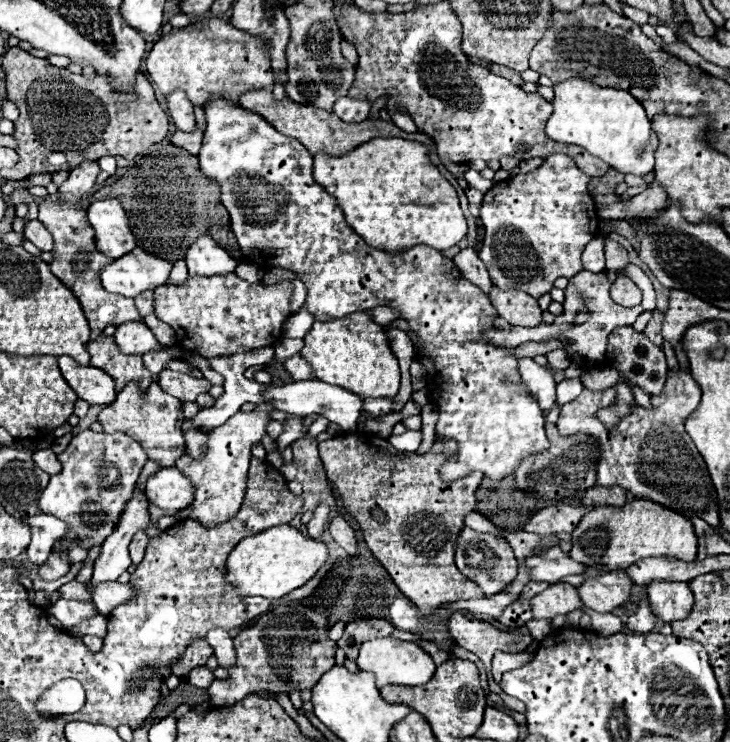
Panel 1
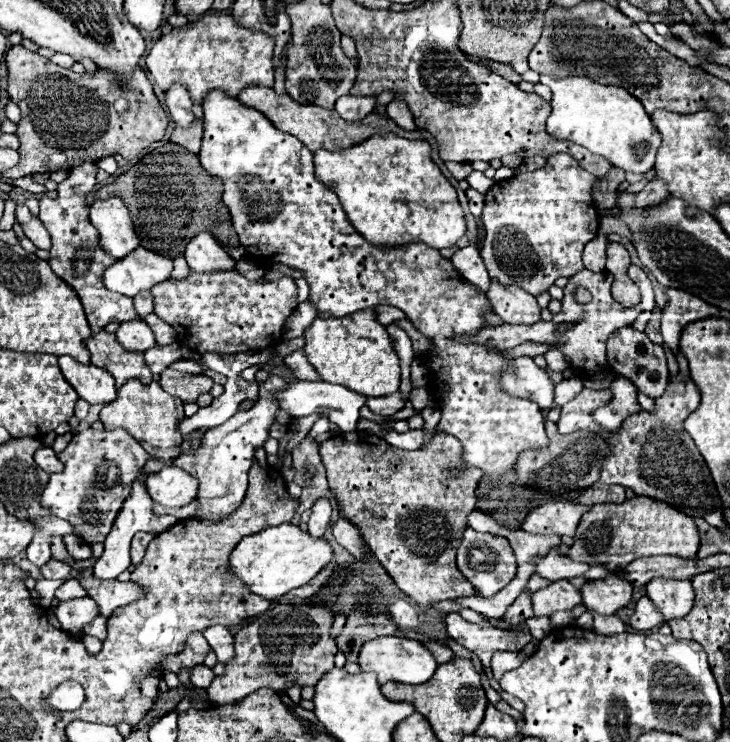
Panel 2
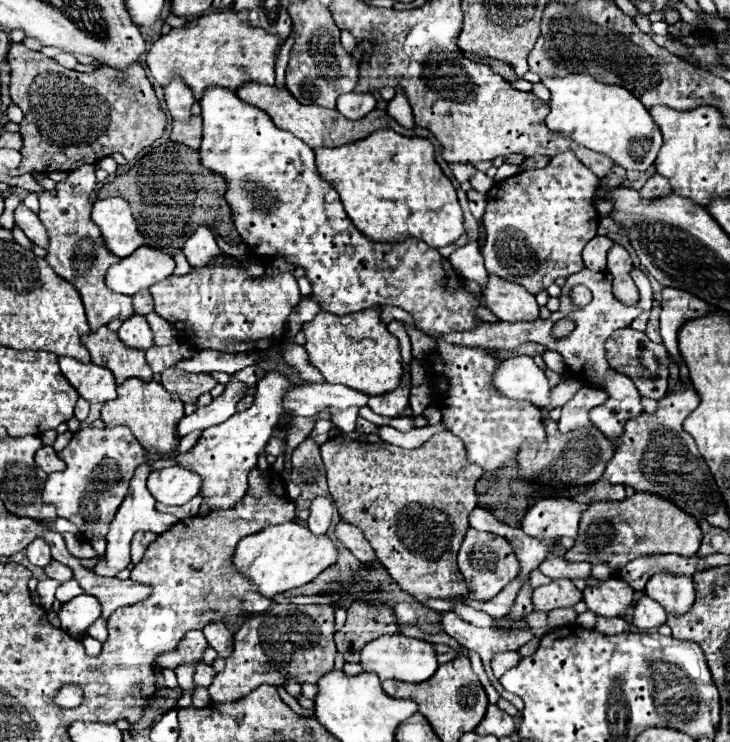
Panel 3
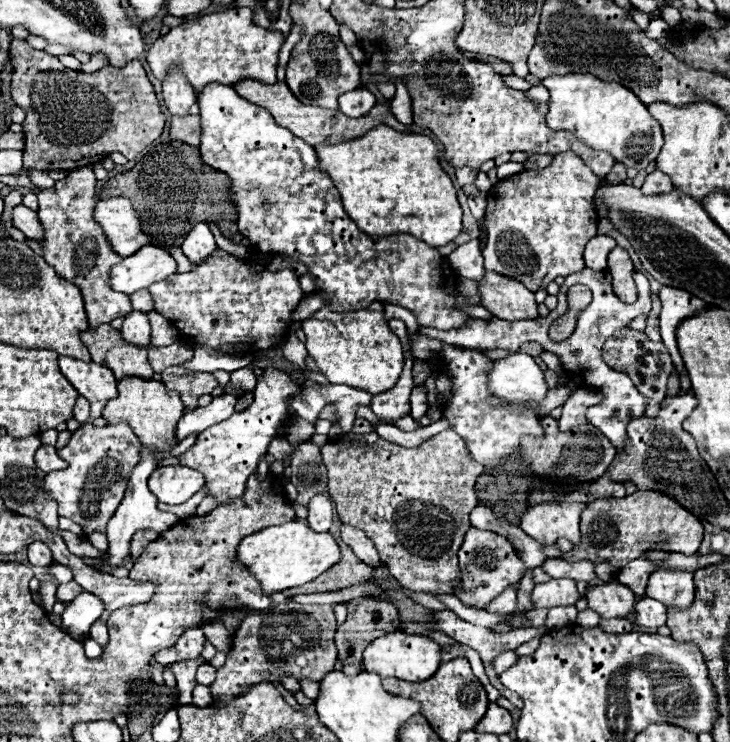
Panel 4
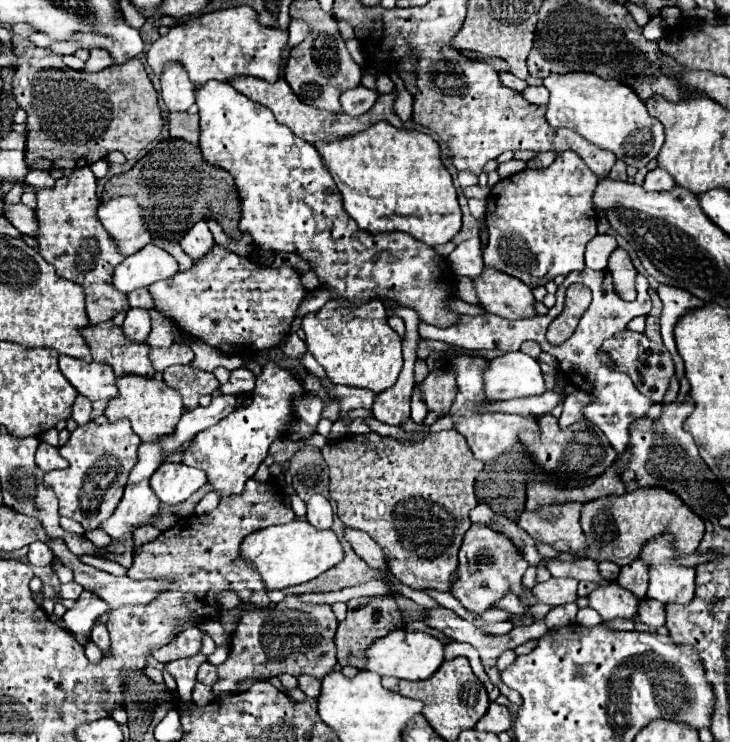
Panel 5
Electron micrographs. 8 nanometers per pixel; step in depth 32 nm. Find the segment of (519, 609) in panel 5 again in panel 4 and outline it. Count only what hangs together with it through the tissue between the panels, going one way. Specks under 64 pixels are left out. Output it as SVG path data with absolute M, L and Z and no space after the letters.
M508 588L506 594L500 594L492 606L486 606L488 612L498 612L498 614L514 614L518 612L518 606L516 606L516 590L514 588Z

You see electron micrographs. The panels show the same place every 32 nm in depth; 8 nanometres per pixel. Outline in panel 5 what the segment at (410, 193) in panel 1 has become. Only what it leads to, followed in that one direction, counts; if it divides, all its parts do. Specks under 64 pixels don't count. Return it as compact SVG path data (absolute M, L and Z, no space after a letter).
M386 120L372 124L364 132L346 136L344 140L334 142L318 142L318 152L326 168L330 170L342 198L346 212L356 220L360 228L366 232L406 232L412 238L428 244L438 246L450 242L462 226L462 210L458 206L456 188L452 184L452 176L442 164L442 150L438 142L434 142L428 134L408 130L408 128L394 128Z

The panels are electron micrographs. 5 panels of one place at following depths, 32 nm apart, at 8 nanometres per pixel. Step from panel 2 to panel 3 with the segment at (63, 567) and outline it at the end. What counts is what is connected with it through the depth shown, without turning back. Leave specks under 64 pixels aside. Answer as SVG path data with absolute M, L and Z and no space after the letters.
M52 560L44 570L46 570L46 574L48 574L50 578L54 578L54 580L58 580L58 582L68 582L68 580L72 580L72 570L66 568L64 564L58 564L56 560Z

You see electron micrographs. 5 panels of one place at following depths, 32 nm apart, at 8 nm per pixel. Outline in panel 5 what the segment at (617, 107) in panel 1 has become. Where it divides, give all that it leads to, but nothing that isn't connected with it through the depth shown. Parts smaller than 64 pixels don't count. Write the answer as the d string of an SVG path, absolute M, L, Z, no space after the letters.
M590 72L554 74L544 78L550 92L546 120L554 128L570 128L584 136L588 142L614 152L628 166L642 168L658 156L664 144L664 126L648 114L644 102L630 86L618 80L602 80Z

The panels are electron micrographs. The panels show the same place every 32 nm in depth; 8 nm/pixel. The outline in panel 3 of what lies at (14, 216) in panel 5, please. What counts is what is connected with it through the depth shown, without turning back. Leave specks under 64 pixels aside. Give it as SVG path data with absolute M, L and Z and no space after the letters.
M20 204L20 206L14 210L14 224L16 224L34 244L46 248L46 240L48 240L46 228L40 224L38 216L36 216L30 208L26 208L24 204Z

